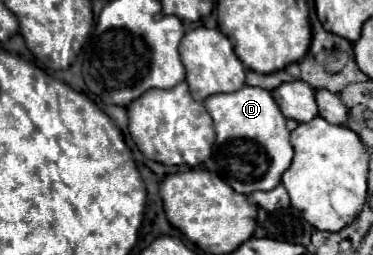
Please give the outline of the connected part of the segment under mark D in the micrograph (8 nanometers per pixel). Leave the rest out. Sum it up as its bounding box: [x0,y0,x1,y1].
[204,85,292,195]

